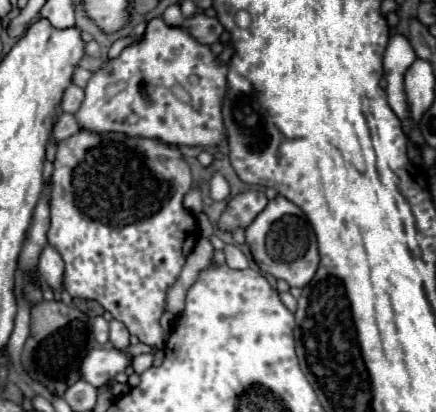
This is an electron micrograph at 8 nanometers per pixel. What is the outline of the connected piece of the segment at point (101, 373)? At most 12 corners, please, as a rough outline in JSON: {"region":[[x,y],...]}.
{"region":[[94,348],[80,372],[100,388],[124,372],[130,360],[118,348]]}

